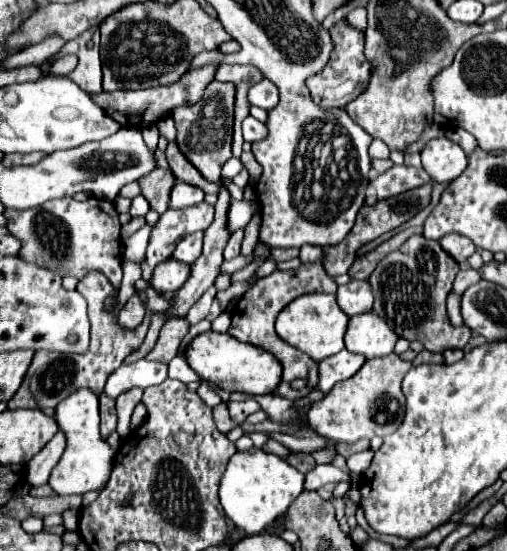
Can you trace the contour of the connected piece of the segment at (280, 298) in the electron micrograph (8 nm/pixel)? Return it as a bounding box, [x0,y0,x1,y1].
[229,264,337,382]

